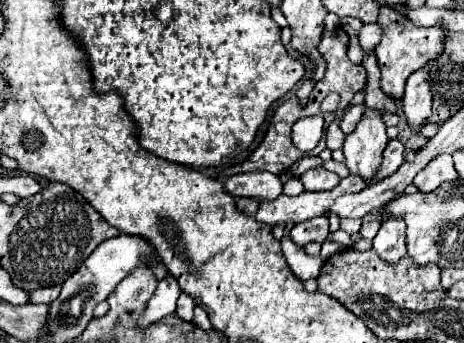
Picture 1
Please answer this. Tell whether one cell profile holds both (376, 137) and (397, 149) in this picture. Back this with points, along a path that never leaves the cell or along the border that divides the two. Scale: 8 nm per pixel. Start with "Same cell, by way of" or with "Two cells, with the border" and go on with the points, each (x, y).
Two cells, with the border (374, 182), (376, 172), (379, 171), (380, 164), (382, 163), (383, 153), (384, 150), (387, 148), (389, 140)

